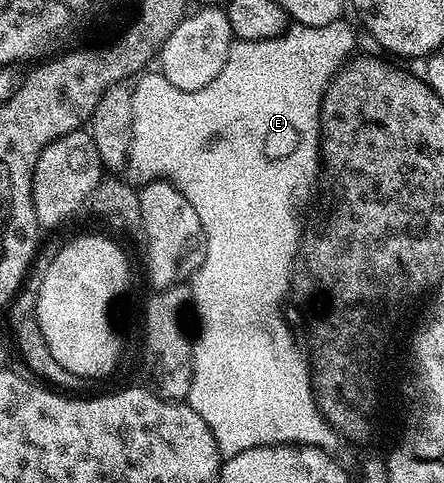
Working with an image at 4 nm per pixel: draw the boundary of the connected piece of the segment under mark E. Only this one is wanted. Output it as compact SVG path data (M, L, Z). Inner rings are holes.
M337 20L325 26L296 24L285 30L278 38L263 38L253 42L233 41L230 52L226 56L226 64L222 64L222 72L218 72L218 76L214 76L214 80L210 80L206 88L179 90L174 84L165 82L163 74L159 72L141 73L138 81L144 86L131 87L132 135L128 149L127 177L136 184L161 180L172 182L178 188L178 192L182 192L182 196L190 200L194 212L198 212L198 220L202 220L204 261L201 262L190 282L194 310L196 306L196 314L200 317L200 331L194 334L192 344L192 379L186 402L194 408L194 412L198 412L198 416L202 416L202 420L206 420L221 455L224 456L246 452L246 448L285 444L317 446L320 450L335 451L337 431L333 430L330 423L324 421L318 404L314 402L312 395L308 394L307 374L304 372L303 362L300 362L299 355L296 354L296 350L293 350L291 339L284 328L287 320L280 318L277 306L282 305L279 300L280 296L288 293L294 282L293 268L289 265L289 258L292 258L292 251L296 245L296 209L308 194L315 173L316 108L322 104L332 77L340 71L340 67L349 58L353 57L355 50L352 49L355 46L356 34L344 23L344 20Z

